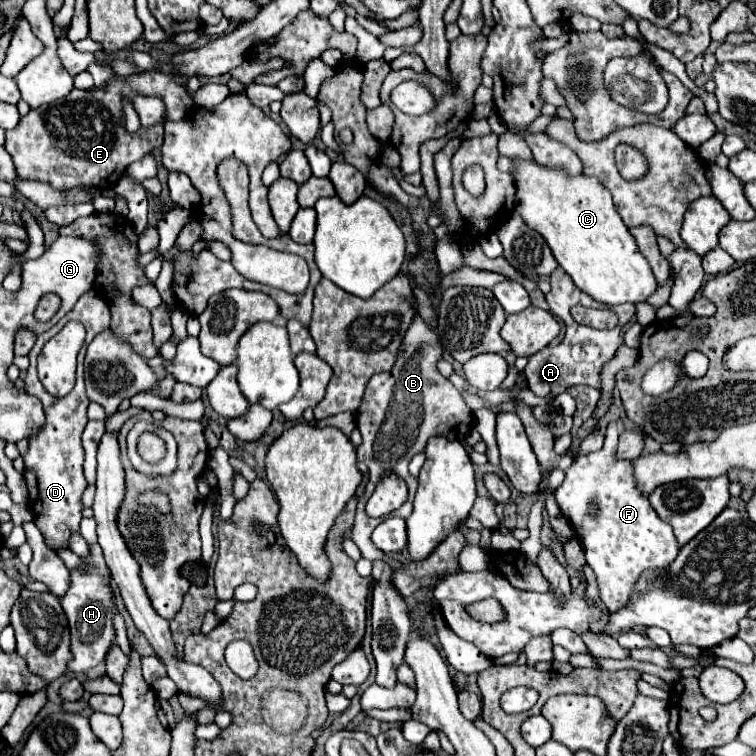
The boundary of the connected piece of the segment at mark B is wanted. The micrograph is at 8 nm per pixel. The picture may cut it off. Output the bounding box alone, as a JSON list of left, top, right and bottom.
[352,315,472,571]

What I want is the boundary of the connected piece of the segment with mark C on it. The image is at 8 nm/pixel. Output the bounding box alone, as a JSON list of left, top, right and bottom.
[512,159,656,305]

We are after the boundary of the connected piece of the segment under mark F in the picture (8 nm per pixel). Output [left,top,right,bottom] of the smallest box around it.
[554,421,680,611]

